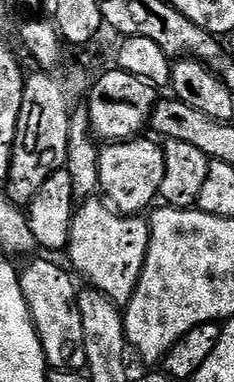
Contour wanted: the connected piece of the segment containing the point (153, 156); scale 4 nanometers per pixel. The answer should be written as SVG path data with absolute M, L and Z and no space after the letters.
M145 139L109 142L99 151L100 191L104 199L122 214L144 213L144 208L161 195L165 149L156 139Z

